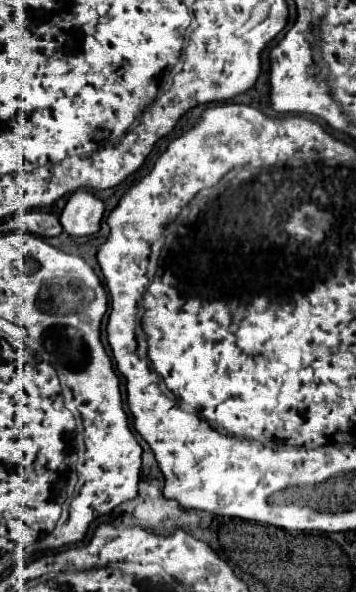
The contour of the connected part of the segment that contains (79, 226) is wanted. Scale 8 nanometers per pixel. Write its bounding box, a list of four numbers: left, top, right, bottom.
[60,191,104,235]

